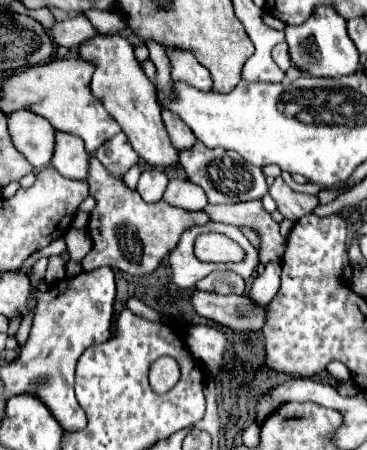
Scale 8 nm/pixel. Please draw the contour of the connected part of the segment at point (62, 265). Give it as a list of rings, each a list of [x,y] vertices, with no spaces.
[[[51,256],[48,258],[48,267],[45,272],[45,278],[48,283],[54,283],[57,280],[66,277],[66,263],[60,256]]]

